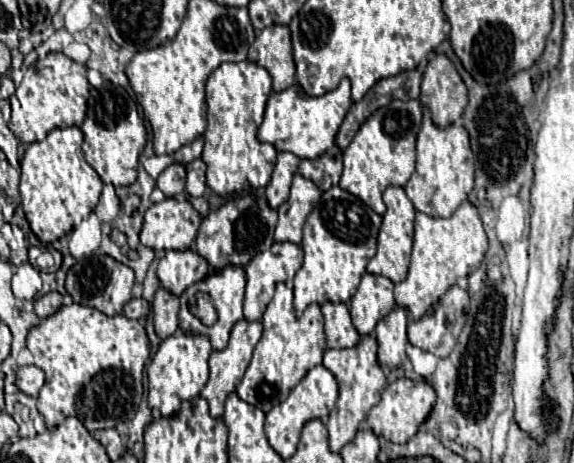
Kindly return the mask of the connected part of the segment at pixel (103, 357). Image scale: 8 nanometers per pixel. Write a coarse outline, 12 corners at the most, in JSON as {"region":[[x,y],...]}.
{"region":[[70,304],[28,332],[38,412],[130,422],[144,326]]}

